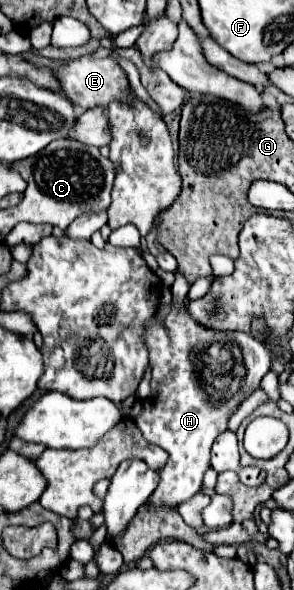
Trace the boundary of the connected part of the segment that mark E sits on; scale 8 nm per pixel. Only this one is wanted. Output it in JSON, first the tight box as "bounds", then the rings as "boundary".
{"bounds":[54,55,128,109],"boundary":[[[84,55],[84,57],[68,61],[64,67],[58,67],[54,71],[54,75],[60,83],[60,91],[80,109],[92,109],[92,107],[98,107],[98,105],[108,107],[108,103],[112,99],[126,99],[126,85],[128,85],[126,73],[110,57],[96,59],[96,57]]]}

